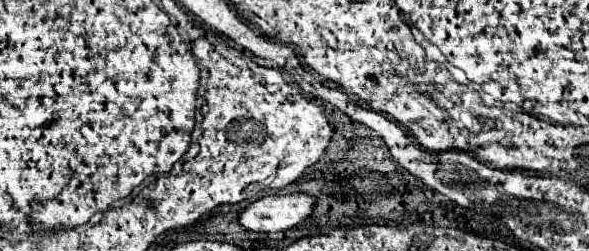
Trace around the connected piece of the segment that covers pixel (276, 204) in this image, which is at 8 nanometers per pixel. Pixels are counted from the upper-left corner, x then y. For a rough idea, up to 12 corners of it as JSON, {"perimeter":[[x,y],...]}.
{"perimeter":[[309,194],[265,196],[239,222],[253,232],[289,230],[313,214]]}

